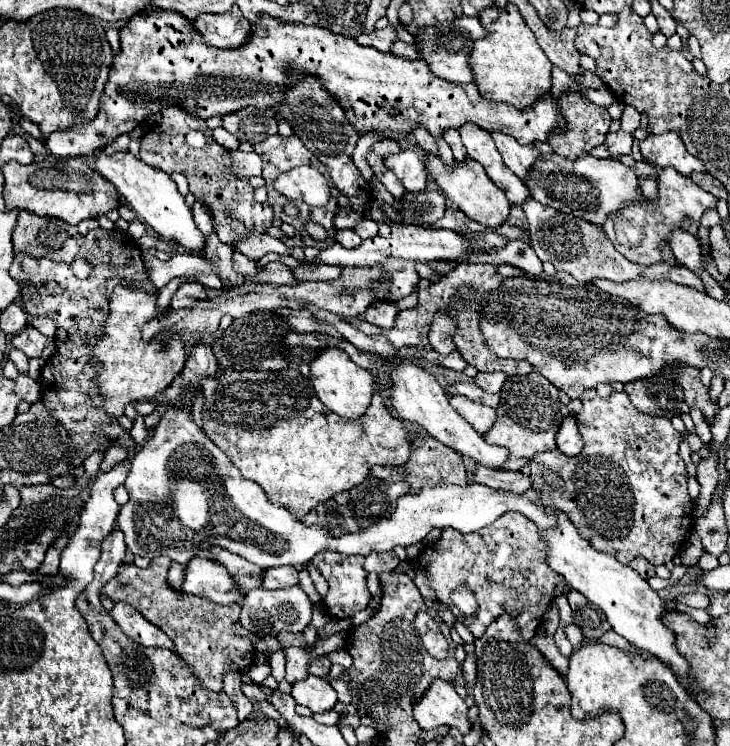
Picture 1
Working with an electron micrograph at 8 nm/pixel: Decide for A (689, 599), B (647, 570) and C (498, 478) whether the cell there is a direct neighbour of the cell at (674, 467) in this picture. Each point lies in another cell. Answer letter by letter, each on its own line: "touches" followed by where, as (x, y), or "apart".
A: apart
B: touches (644, 558)
C: touches (532, 480)

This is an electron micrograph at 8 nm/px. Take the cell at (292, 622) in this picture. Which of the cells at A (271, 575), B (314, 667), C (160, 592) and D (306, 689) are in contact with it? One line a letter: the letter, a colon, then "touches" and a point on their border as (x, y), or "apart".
A: touches (279, 588)
B: apart
C: touches (239, 612)
D: apart

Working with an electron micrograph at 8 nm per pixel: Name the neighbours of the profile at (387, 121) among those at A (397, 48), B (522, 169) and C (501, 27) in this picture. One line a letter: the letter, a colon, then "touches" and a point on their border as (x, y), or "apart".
A: touches (403, 56)
B: touches (512, 138)
C: touches (505, 102)

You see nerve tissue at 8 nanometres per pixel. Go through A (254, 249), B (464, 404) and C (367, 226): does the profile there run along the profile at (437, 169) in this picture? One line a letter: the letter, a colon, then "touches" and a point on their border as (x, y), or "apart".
A: apart
B: apart
C: apart

